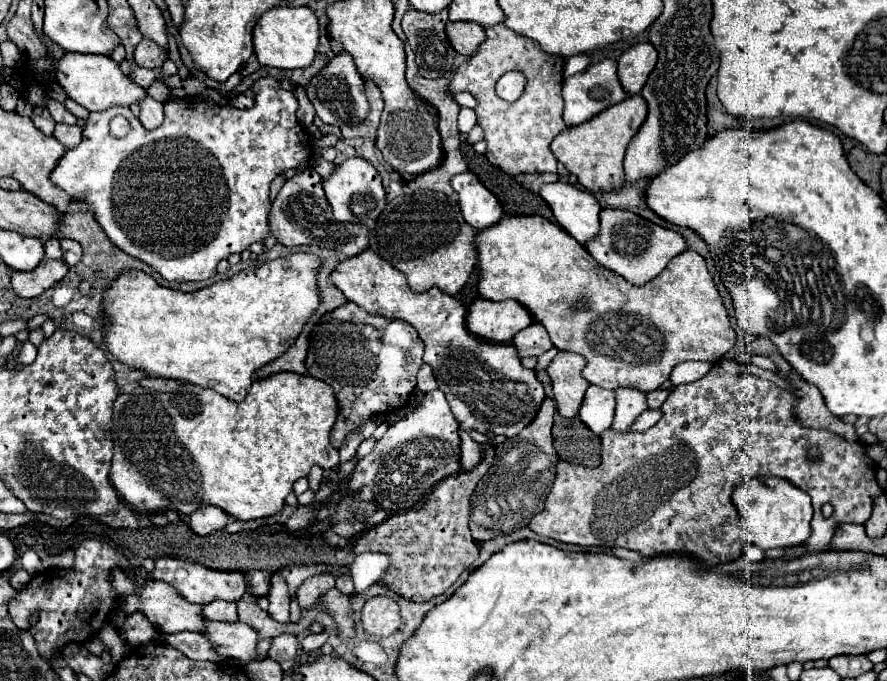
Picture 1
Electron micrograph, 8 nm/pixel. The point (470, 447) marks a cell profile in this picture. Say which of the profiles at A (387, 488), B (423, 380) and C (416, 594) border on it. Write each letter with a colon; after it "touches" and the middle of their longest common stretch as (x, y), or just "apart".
A: touches (460, 450)
B: apart
C: touches (478, 462)

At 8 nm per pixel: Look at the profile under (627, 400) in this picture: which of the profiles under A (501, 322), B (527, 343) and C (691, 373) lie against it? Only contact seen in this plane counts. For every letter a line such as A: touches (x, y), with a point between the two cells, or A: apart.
A: apart
B: apart
C: apart

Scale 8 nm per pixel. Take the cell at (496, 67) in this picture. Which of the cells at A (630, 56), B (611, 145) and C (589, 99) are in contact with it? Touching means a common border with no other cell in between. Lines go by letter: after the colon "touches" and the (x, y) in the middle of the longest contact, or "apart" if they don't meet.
A: apart
B: touches (551, 143)
C: touches (563, 103)

